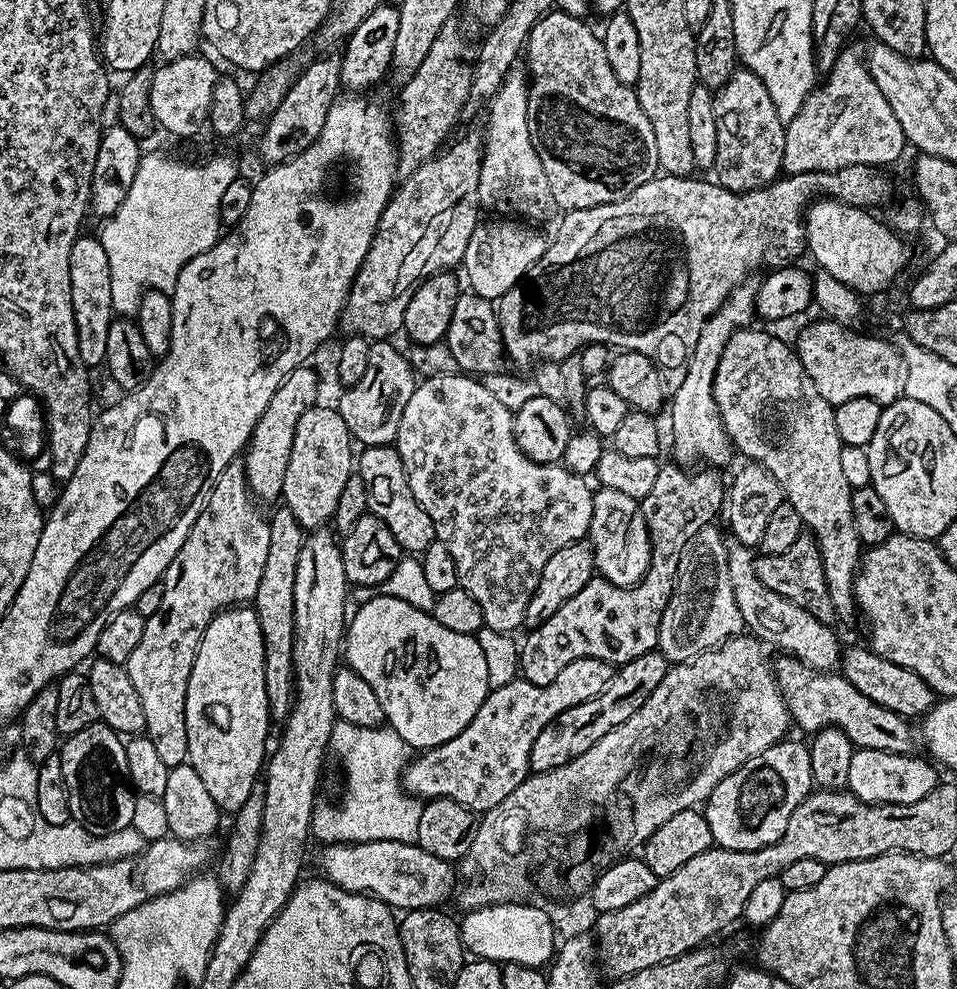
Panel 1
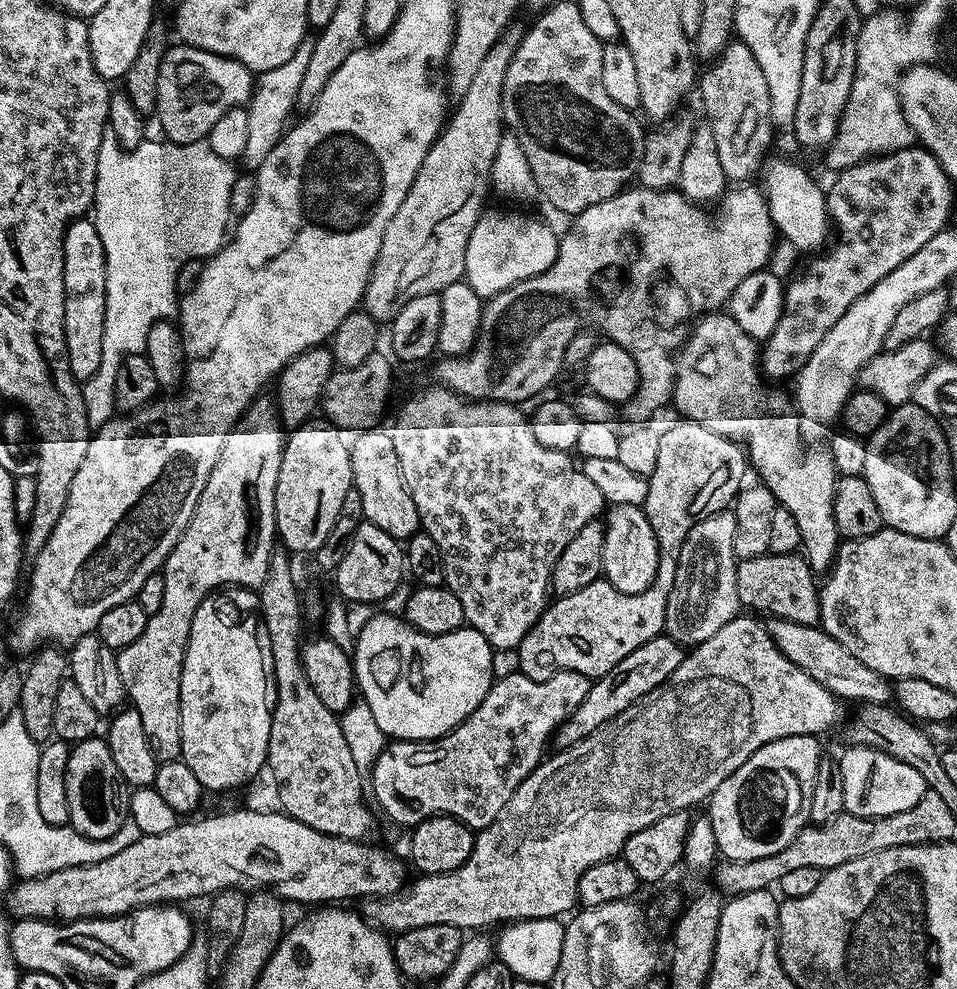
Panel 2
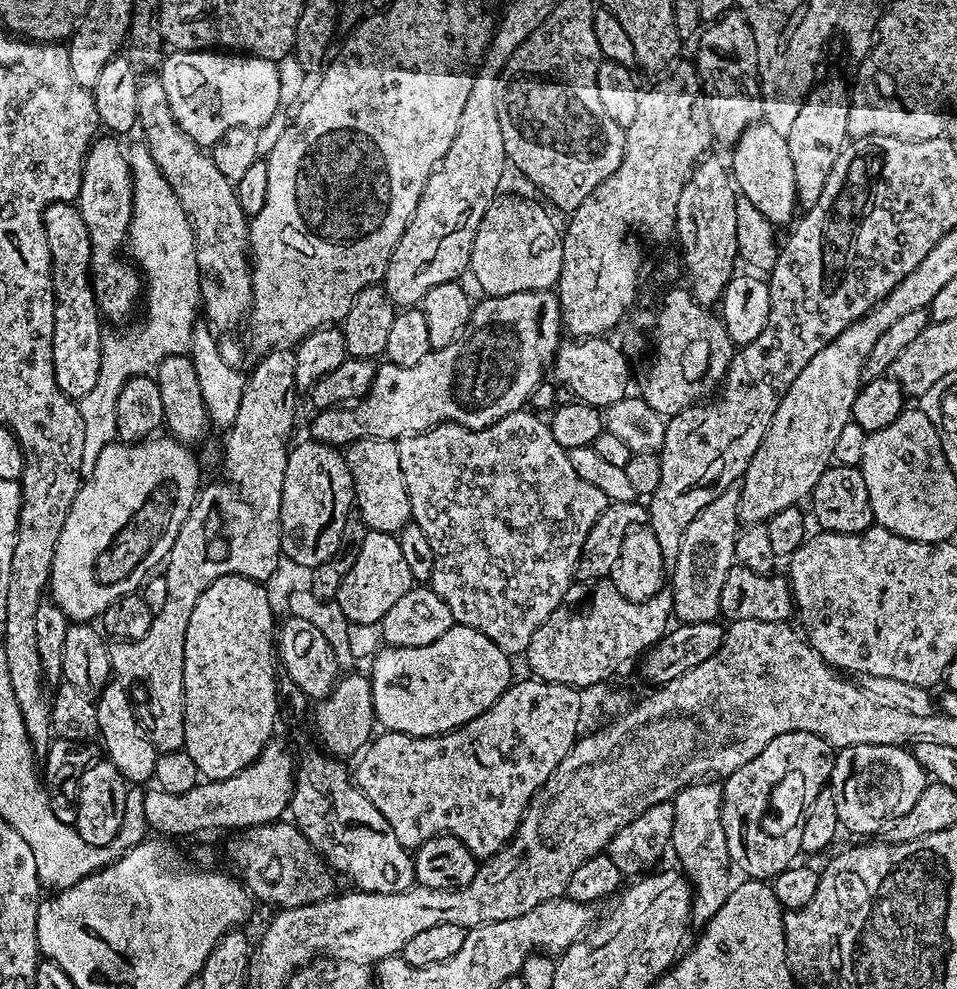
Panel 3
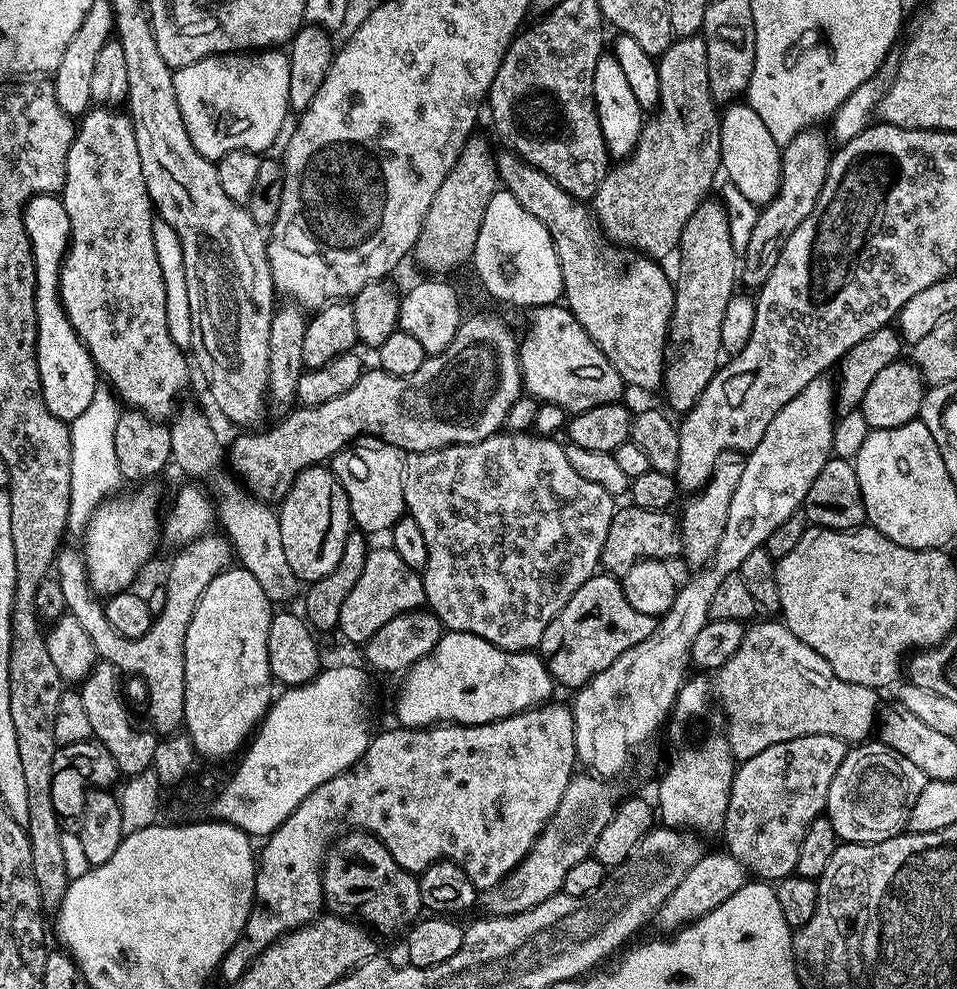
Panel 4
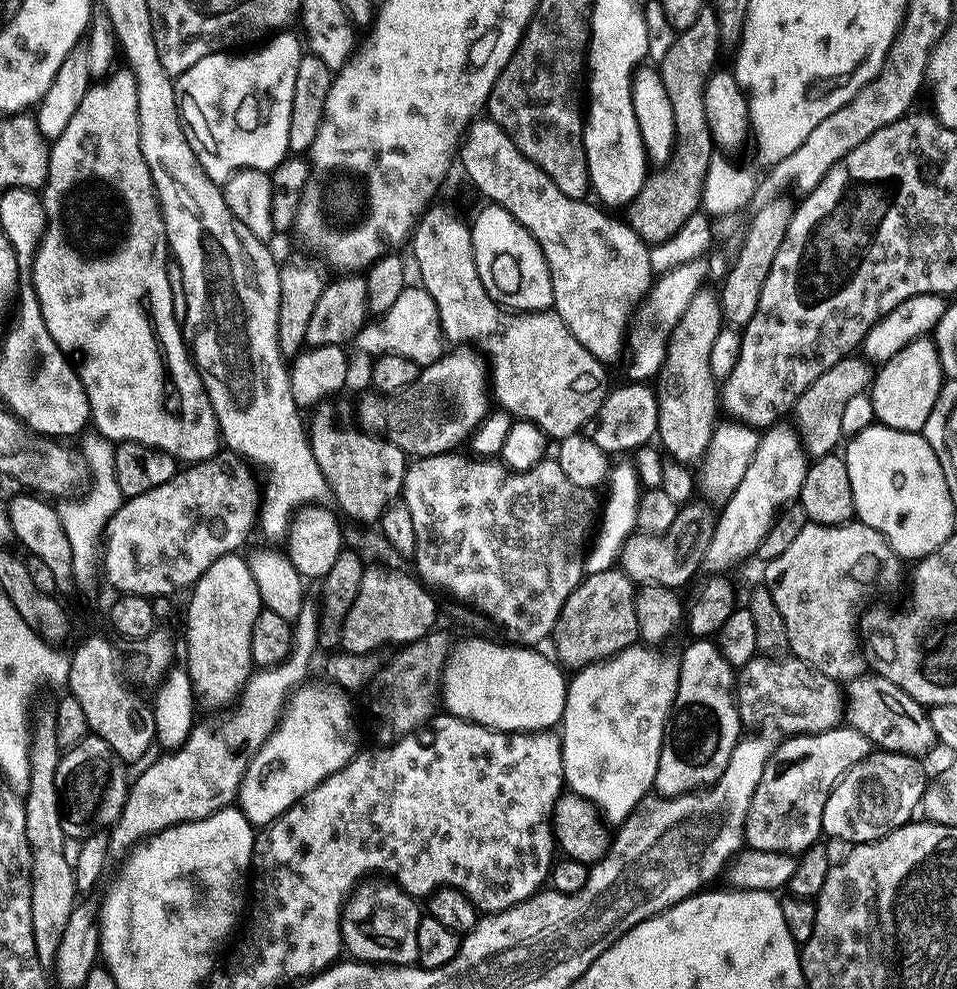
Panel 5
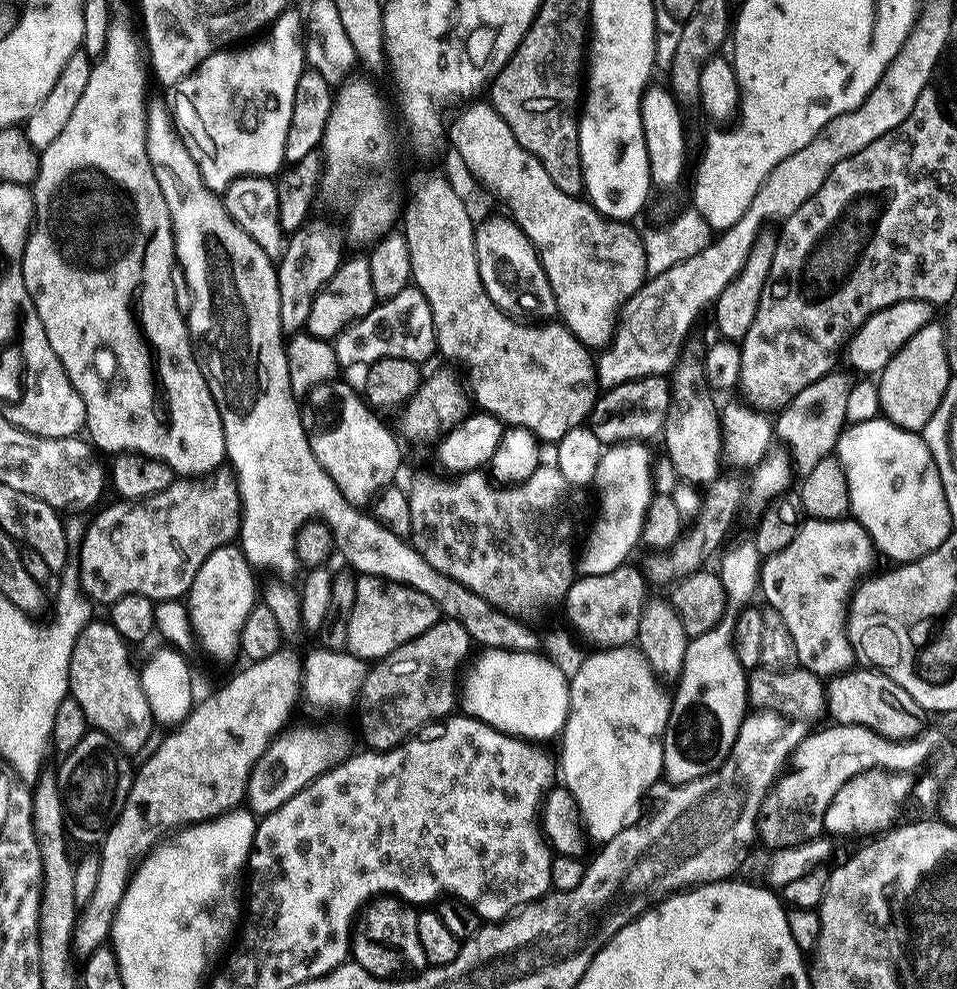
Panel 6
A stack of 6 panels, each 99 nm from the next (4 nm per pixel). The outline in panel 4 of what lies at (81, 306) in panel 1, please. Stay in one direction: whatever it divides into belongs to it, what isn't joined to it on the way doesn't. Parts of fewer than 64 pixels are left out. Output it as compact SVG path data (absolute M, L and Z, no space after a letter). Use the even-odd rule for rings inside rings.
M56 194L31 196L24 204L24 229L32 247L36 271L36 361L38 362L40 393L50 414L54 414L54 418L71 422L74 418L78 418L78 414L82 414L82 410L86 410L86 406L90 406L90 398L94 398L98 387L98 373L91 354L78 338L74 326L70 326L70 318L62 306L60 297L60 271L64 255L68 253L68 239L70 238L70 217L66 214L63 199Z

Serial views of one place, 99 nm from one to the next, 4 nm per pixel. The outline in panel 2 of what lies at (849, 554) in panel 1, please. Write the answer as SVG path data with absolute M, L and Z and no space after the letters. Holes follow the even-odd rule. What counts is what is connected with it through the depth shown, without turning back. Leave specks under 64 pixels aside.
M717 310L701 315L691 325L690 335L685 339L678 352L676 361L676 385L671 403L680 411L685 420L693 420L696 424L706 426L706 430L714 430L714 434L722 434L726 438L739 442L746 449L751 467L756 468L764 487L774 494L777 505L786 510L798 522L798 530L802 534L800 548L813 573L824 574L832 567L836 558L836 549L842 543L840 531L834 522L834 490L838 473L832 461L831 451L827 447L804 449L805 441L800 434L800 418L793 401L783 392L783 387L767 388L763 384L762 369L759 365L762 355L758 342L734 322L731 314Z

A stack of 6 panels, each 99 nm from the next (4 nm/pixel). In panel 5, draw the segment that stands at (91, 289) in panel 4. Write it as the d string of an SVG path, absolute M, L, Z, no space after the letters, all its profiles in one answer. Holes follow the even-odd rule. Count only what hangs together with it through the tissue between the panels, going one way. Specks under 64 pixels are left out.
M113 71L111 76L93 83L86 90L86 98L82 98L78 110L74 110L74 118L66 122L66 130L62 130L62 134L51 141L48 154L48 180L42 189L42 199L48 226L44 230L43 239L40 240L36 261L32 264L32 282L38 294L46 330L50 330L50 338L54 338L54 342L64 351L65 356L71 359L79 374L82 386L86 390L90 420L94 426L96 424L95 429L99 435L113 442L134 440L139 444L149 444L152 448L161 448L180 462L199 462L215 456L221 447L222 437L218 431L208 391L204 389L200 377L200 369L196 367L190 355L189 345L188 348L184 345L184 336L180 333L181 321L174 314L174 298L168 277L170 263L168 235L164 216L160 212L160 199L156 197L156 187L150 174L150 166L146 166L146 158L142 154L140 145L138 86L132 72Z

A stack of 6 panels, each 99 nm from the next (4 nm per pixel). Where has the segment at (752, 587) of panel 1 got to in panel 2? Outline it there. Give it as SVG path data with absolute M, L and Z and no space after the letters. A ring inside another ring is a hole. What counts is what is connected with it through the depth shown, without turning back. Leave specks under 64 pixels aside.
M775 618L769 619L766 627L778 650L782 650L782 654L786 654L786 658L790 658L794 666L806 670L806 674L810 674L814 682L826 686L826 690L833 692L841 701L860 700L861 705L893 703L894 688L888 677L880 676L870 670L870 666L858 662L858 658L854 658L854 654L850 654L850 650L846 650L840 640L830 638L830 634L826 634L823 628Z

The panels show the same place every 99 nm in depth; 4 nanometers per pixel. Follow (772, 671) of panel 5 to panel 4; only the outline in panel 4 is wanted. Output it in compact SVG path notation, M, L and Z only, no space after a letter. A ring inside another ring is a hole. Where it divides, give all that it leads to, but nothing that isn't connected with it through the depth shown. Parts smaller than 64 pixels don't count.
M783 622L755 624L745 631L742 646L738 646L734 658L714 672L714 696L724 713L726 735L737 761L749 760L778 742L803 736L833 736L845 742L864 742L871 737L868 736L871 732L873 735L882 707L882 700L876 697L879 696L877 689L838 678L838 674L830 670L830 662L826 662L822 654L810 650L810 646L806 646L806 642L797 638Z

